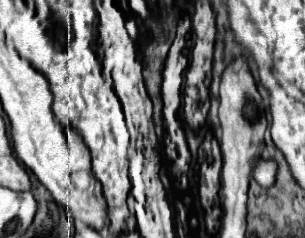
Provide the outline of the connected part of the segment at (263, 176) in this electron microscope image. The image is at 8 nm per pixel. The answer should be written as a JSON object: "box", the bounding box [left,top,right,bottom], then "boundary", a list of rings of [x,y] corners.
{"box":[254,160,278,188],"boundary":[[[260,160],[254,168],[254,178],[258,180],[260,186],[270,188],[276,182],[276,174],[278,174],[278,164],[276,160]]]}

